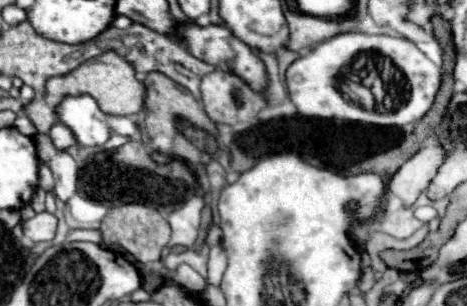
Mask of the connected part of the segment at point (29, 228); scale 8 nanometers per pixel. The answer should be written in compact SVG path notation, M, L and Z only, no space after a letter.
M49 212L35 214L31 220L23 222L23 232L33 242L53 240L55 230L57 230L57 216L55 214L49 214Z

